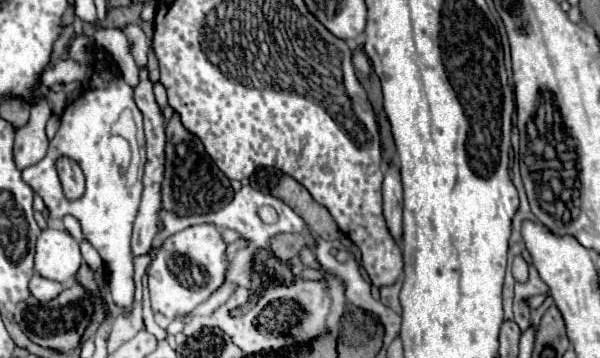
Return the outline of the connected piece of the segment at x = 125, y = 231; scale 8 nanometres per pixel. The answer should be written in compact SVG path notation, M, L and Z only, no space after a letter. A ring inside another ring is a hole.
M104 70L104 82L106 88L92 90L92 86L84 88L78 98L74 98L62 118L60 128L56 136L50 140L48 154L22 170L24 182L38 194L46 208L50 210L50 218L64 218L66 214L74 216L82 224L84 238L98 250L102 256L106 268L108 268L108 288L110 298L114 304L122 308L130 308L134 300L134 264L132 264L132 252L130 252L130 234L132 234L132 222L136 218L138 206L140 206L140 194L142 184L126 184L126 176L122 174L130 164L130 144L122 138L112 134L112 124L120 118L124 108L130 108L134 114L134 122L138 126L138 138L142 140L142 114L132 102L132 88L118 78L114 70ZM60 156L68 156L80 164L86 176L86 192L82 200L66 200L58 174L56 174L56 160Z

